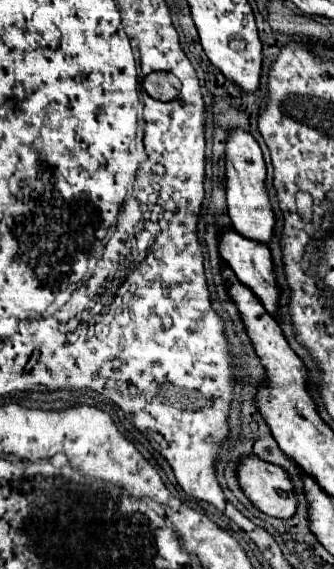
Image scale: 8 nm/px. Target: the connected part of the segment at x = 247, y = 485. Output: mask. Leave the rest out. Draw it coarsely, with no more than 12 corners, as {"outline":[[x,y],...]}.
{"outline":[[244,455],[240,489],[262,513],[290,519],[292,481],[278,465]]}

